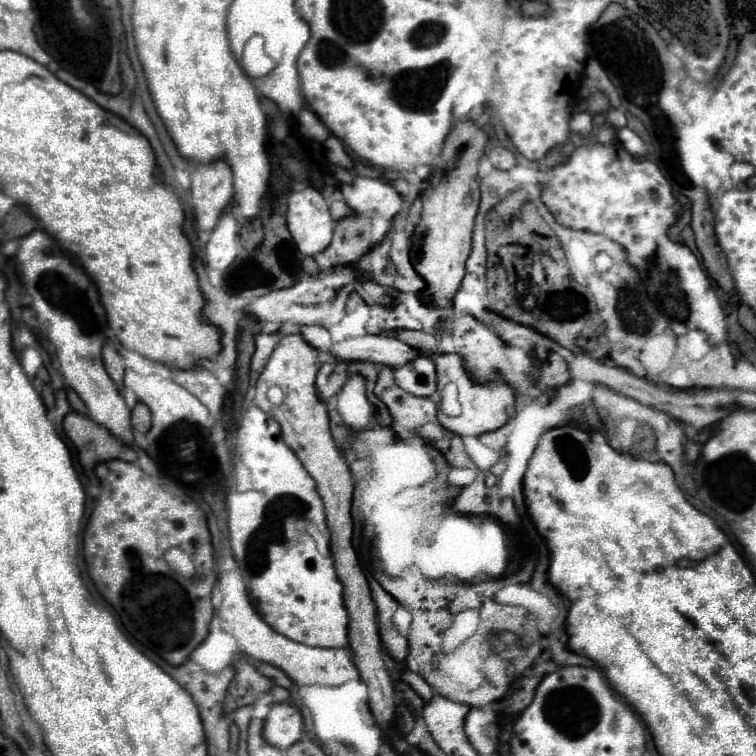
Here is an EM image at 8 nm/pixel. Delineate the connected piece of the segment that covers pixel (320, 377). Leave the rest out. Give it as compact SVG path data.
M338 361L338 363L326 363L318 369L318 375L316 375L316 389L318 389L318 395L324 403L328 403L330 397L334 397L340 387L346 383L348 379L348 365L344 361Z

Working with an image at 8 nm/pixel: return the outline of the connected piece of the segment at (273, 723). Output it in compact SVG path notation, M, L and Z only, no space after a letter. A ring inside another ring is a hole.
M274 703L264 719L264 741L278 749L288 749L302 739L302 715L298 707L288 703Z

